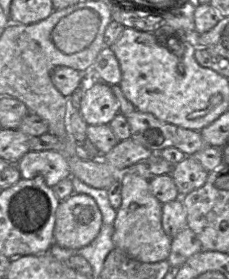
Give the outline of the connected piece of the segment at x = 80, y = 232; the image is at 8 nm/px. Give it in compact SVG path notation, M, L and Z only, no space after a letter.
M73 193L59 202L53 230L55 244L67 249L89 245L99 234L102 214L87 194Z

